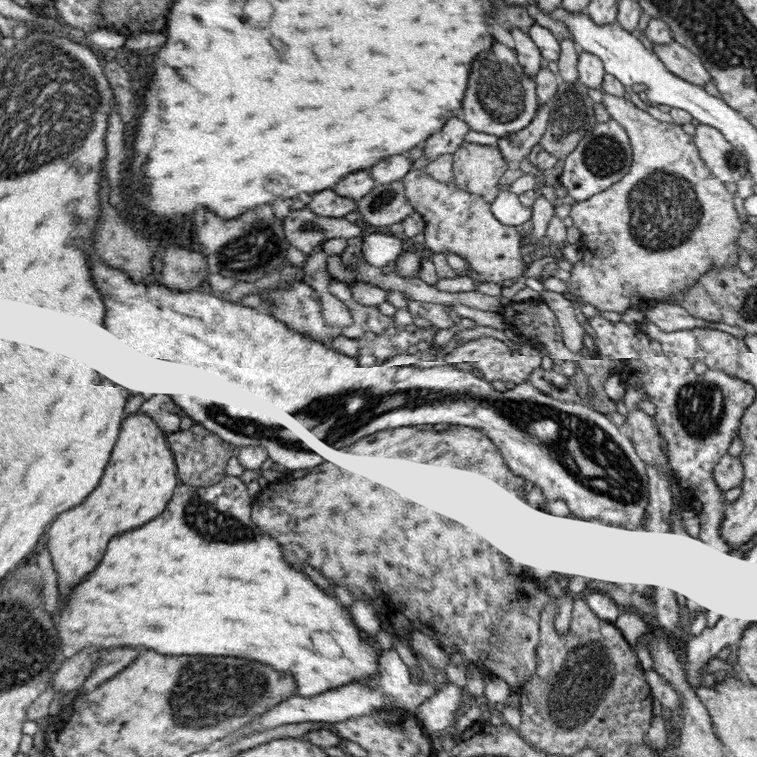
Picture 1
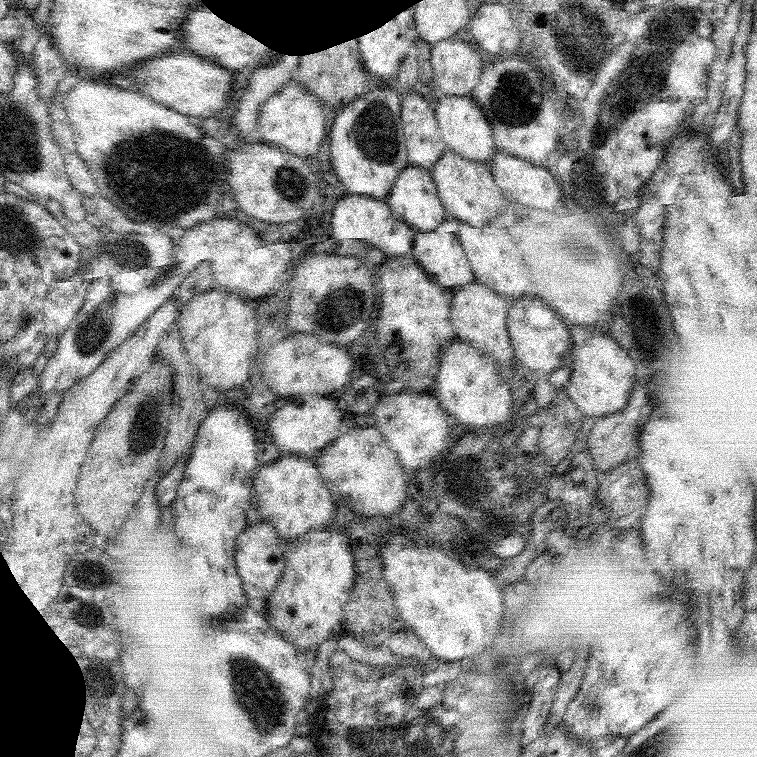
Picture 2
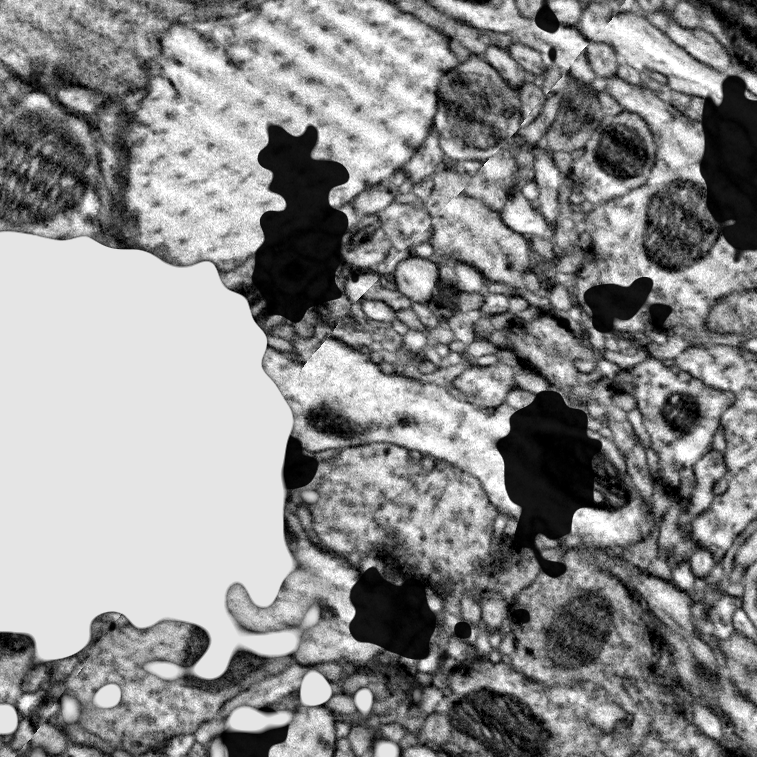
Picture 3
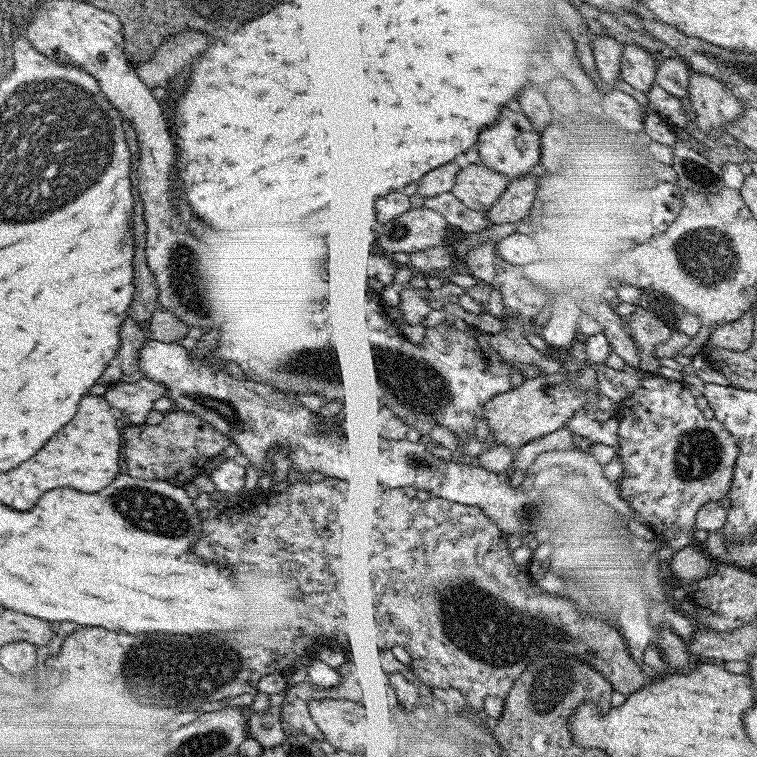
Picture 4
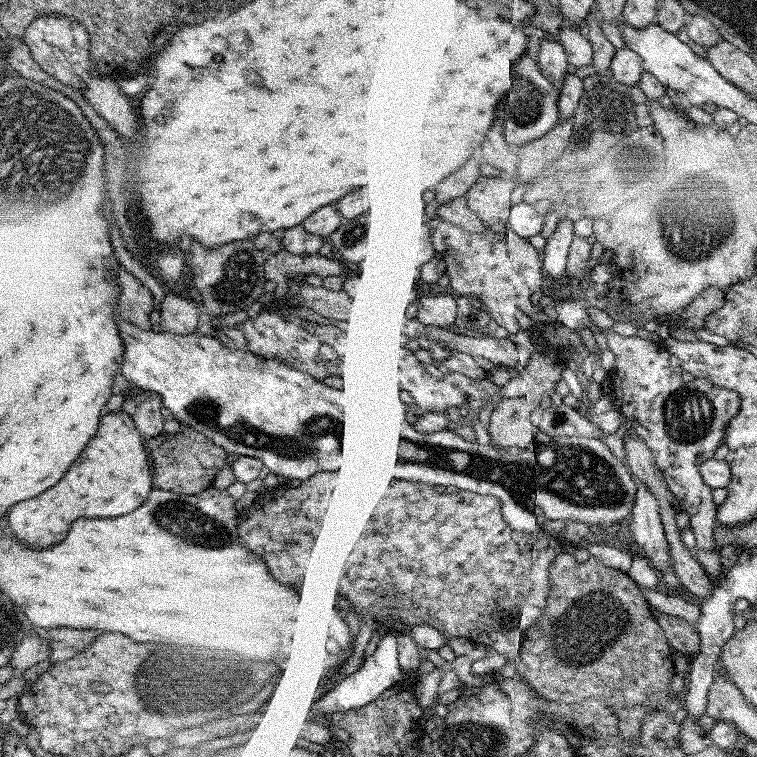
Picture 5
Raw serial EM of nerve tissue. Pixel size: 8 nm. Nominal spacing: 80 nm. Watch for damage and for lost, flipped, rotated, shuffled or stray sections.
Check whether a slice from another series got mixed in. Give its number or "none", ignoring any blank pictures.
2

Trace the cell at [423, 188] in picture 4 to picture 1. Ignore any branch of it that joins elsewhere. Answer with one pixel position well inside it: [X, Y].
[445, 141]

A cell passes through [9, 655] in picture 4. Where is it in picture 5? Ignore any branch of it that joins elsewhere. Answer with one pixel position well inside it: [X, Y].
[33, 651]

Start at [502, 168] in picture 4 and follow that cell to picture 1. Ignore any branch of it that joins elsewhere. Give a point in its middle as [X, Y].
[501, 99]

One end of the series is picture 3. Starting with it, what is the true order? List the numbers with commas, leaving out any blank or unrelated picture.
3, 1, 5, 4

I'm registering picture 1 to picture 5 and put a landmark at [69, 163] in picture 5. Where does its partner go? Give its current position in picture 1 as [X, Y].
[87, 114]

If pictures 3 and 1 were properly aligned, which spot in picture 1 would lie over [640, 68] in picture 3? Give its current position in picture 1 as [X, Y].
[619, 77]

